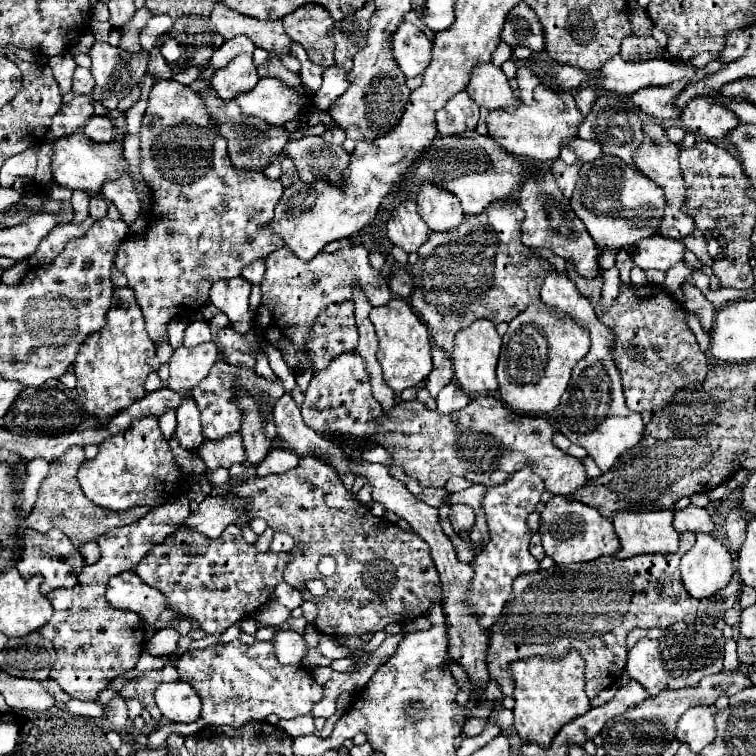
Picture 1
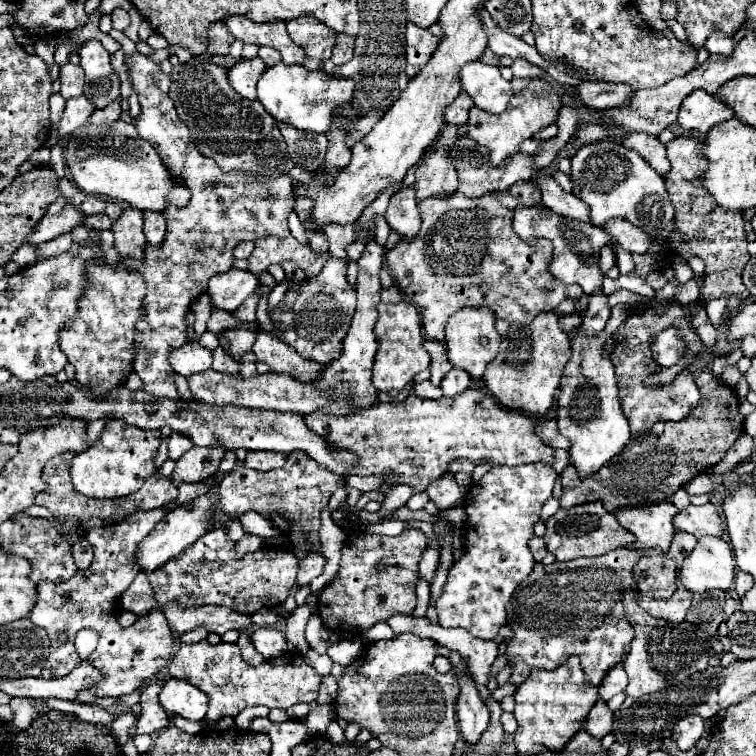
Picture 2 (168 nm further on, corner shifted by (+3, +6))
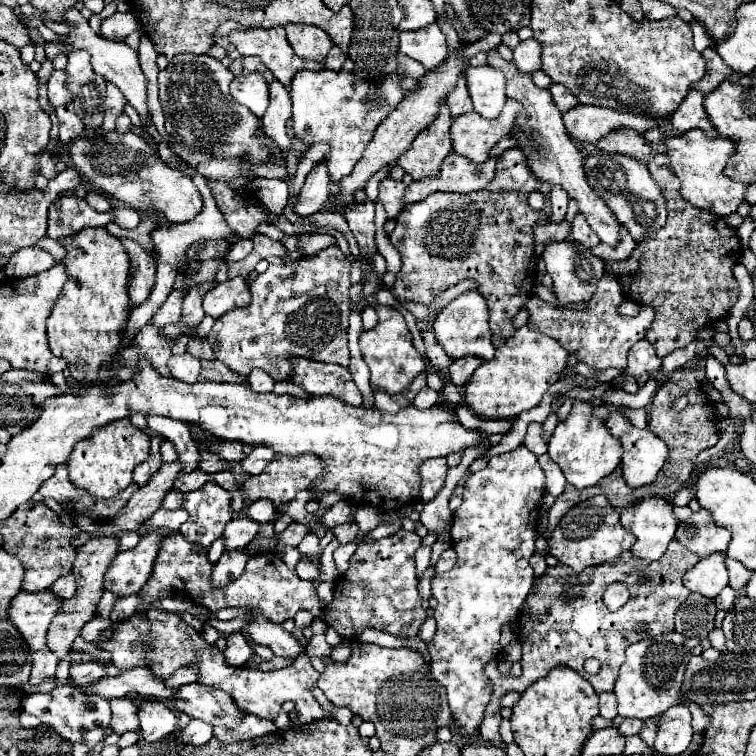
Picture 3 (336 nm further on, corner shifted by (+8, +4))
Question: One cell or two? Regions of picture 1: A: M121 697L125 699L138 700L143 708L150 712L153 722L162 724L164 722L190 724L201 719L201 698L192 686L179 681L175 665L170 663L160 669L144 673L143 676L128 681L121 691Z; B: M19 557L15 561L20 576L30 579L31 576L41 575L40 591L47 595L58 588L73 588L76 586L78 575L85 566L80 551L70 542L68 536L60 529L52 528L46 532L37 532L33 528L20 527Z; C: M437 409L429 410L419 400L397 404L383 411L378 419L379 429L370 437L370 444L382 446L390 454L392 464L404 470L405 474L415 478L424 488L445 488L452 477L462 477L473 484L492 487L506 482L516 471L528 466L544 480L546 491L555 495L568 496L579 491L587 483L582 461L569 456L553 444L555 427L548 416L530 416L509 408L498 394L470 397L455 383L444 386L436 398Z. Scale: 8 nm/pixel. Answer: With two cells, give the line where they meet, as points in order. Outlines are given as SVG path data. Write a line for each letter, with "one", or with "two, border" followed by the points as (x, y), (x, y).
A: two, border (178, 681), (163, 681), (155, 688), (155, 704), (163, 719)
B: one
C: two, border (471, 397), (463, 407), (456, 411), (442, 413), (436, 409)

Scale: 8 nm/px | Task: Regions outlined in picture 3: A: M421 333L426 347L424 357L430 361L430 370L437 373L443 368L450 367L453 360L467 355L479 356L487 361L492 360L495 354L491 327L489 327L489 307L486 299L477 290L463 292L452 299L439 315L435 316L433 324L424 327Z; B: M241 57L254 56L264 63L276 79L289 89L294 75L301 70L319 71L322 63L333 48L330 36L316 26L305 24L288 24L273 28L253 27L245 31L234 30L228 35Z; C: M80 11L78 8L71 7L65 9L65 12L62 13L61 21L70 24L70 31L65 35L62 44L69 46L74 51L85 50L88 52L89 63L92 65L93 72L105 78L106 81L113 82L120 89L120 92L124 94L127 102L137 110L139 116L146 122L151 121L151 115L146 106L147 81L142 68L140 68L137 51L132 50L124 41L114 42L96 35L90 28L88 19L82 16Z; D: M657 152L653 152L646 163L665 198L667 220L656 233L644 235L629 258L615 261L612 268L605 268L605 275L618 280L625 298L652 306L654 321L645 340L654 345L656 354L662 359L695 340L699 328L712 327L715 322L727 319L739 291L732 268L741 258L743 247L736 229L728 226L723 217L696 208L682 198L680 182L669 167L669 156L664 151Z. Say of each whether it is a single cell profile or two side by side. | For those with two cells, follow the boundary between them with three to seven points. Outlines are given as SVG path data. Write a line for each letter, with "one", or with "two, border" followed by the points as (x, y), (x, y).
A: two, border (429, 326), (434, 333), (435, 340), (452, 361)
B: two, border (284, 26), (284, 35), (292, 50), (301, 58), (321, 63)
C: one
D: one

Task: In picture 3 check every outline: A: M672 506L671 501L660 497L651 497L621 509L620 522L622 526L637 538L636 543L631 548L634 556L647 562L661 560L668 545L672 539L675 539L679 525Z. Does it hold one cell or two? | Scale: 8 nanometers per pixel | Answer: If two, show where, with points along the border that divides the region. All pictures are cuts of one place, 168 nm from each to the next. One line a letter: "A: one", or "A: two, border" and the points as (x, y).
A: one

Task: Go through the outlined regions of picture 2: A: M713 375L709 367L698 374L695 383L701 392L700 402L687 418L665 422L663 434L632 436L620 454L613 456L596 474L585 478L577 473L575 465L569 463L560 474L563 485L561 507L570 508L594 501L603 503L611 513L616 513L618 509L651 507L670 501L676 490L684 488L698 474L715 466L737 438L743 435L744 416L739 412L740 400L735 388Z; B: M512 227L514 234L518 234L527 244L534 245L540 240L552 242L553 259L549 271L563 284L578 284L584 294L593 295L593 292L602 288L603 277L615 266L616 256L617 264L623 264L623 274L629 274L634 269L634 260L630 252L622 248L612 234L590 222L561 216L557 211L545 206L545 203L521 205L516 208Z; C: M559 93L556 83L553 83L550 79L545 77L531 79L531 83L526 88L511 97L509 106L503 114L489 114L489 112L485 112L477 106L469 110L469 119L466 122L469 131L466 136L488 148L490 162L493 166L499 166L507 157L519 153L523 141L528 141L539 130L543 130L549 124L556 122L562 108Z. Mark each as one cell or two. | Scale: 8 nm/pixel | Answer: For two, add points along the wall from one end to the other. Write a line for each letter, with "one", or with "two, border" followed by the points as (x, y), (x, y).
A: one
B: two, border (616, 255), (611, 246), (605, 246), (599, 252), (597, 264), (604, 274)
C: one

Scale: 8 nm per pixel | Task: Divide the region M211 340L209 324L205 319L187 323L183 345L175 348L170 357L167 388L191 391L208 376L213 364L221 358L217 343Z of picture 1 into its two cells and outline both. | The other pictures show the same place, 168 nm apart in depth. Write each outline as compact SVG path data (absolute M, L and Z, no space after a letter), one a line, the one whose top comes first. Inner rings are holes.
M205 319L194 320L188 324L184 333L183 346L194 347L197 344L207 343L212 340L208 322Z
M213 341L194 347L180 345L170 357L170 377L166 387L172 391L191 391L208 376L220 358L220 350Z

